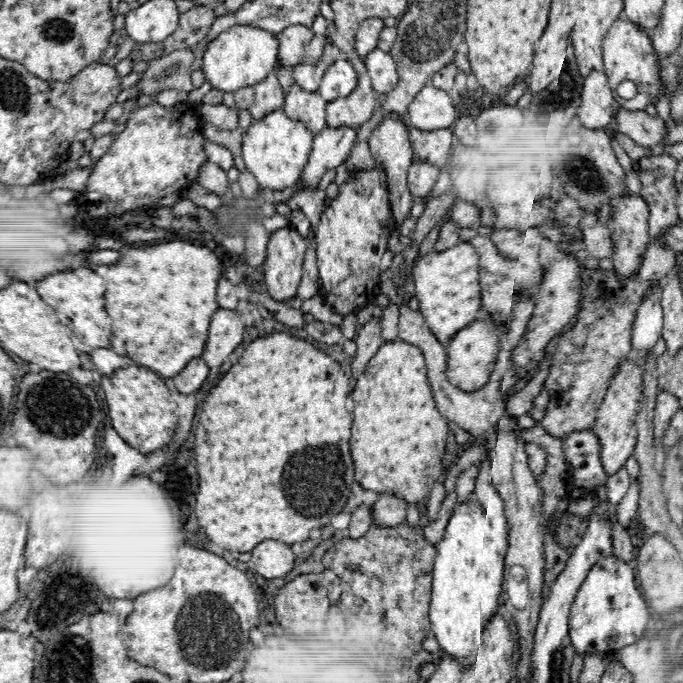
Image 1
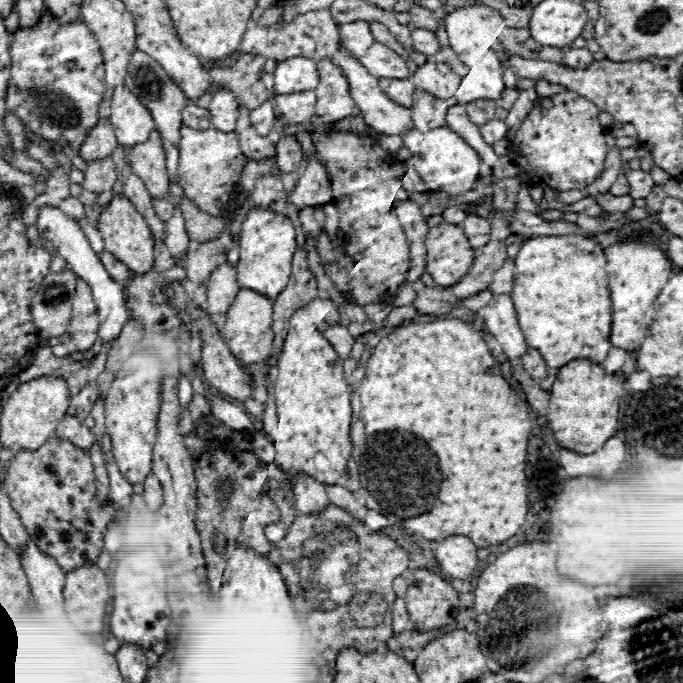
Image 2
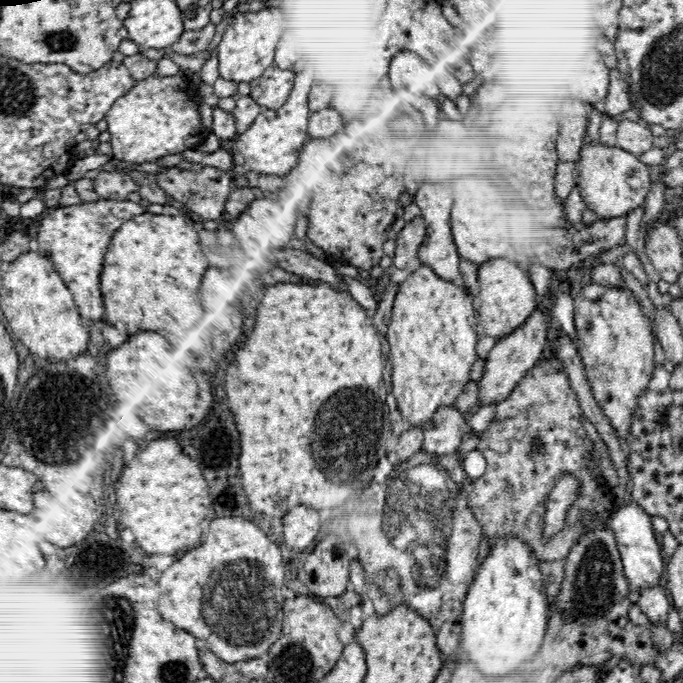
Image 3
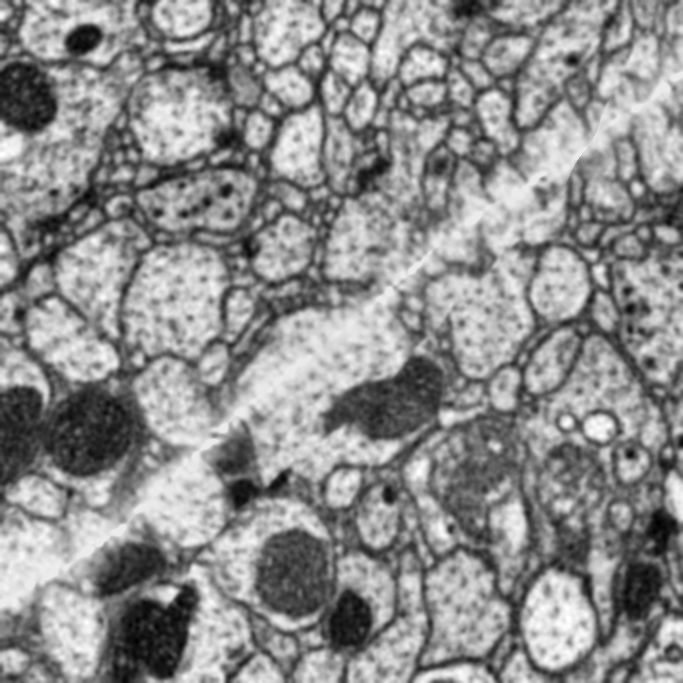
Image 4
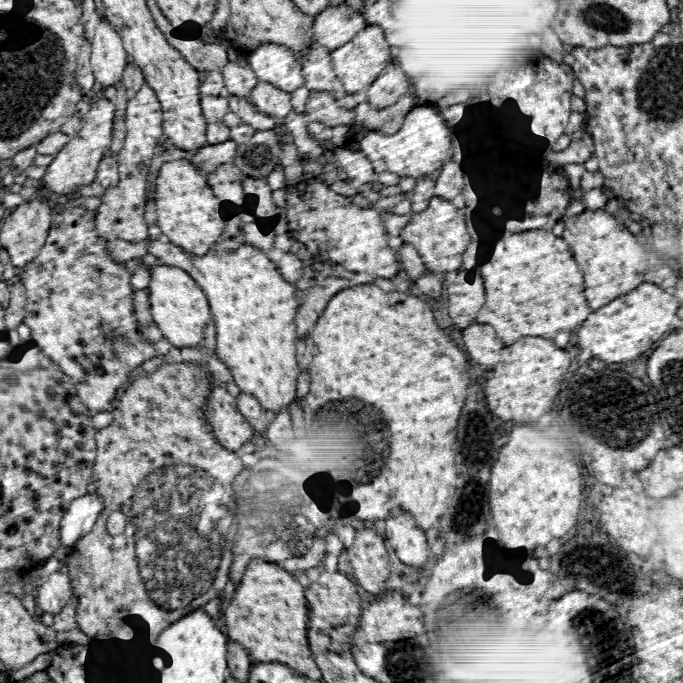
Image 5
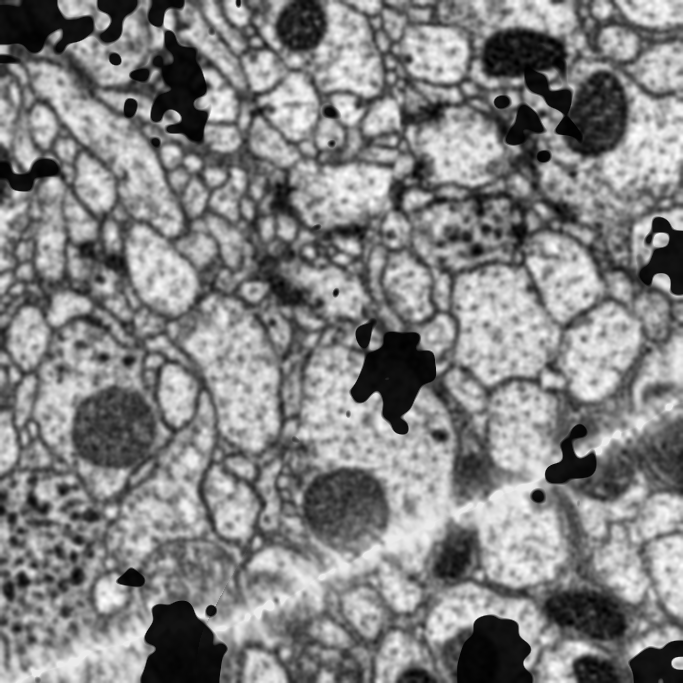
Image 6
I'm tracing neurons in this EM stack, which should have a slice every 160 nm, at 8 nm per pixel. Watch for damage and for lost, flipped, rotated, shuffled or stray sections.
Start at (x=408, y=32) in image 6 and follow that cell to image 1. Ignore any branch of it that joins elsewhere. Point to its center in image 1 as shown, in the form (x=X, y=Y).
(x=155, y=20)

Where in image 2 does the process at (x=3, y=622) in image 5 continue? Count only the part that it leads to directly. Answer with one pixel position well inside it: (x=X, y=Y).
(x=86, y=593)

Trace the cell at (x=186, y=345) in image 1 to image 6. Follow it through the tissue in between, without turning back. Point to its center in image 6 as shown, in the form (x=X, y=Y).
(x=503, y=335)

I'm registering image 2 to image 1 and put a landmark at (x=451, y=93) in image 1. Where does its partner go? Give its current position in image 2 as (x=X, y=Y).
(x=268, y=65)

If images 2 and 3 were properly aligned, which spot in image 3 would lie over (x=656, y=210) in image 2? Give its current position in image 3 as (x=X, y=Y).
(x=58, y=194)

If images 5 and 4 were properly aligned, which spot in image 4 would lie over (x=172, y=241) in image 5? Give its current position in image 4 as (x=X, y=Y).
(x=555, y=225)

